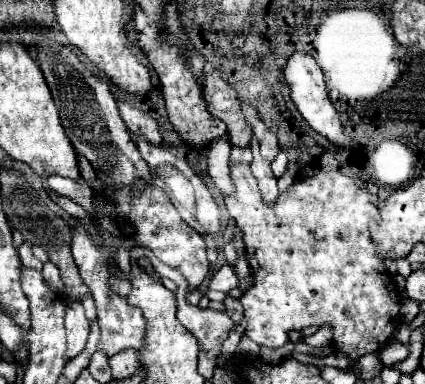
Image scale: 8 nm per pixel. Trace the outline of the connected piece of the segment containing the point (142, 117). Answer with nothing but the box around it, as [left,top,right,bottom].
[120,103,162,145]

